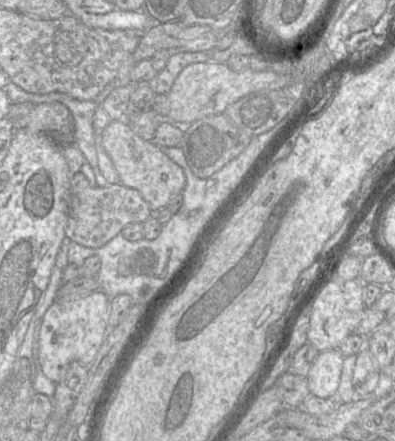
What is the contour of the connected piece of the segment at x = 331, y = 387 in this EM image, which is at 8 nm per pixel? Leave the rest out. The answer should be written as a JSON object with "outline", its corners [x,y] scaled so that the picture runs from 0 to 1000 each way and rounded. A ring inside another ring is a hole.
{"outline":[[[858,791],[808,798],[775,853],[785,891],[818,905],[851,902],[868,819]]]}

